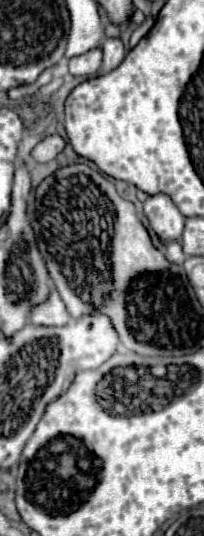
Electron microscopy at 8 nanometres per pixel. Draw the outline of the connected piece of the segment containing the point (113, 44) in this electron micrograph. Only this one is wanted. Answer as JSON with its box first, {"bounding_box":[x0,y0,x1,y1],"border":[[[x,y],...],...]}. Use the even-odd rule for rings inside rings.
{"bounding_box":[102,37,126,71],"border":[[[106,37],[102,41],[102,51],[104,51],[104,71],[112,71],[114,67],[118,67],[126,55],[124,51],[124,43],[118,37]]]}

